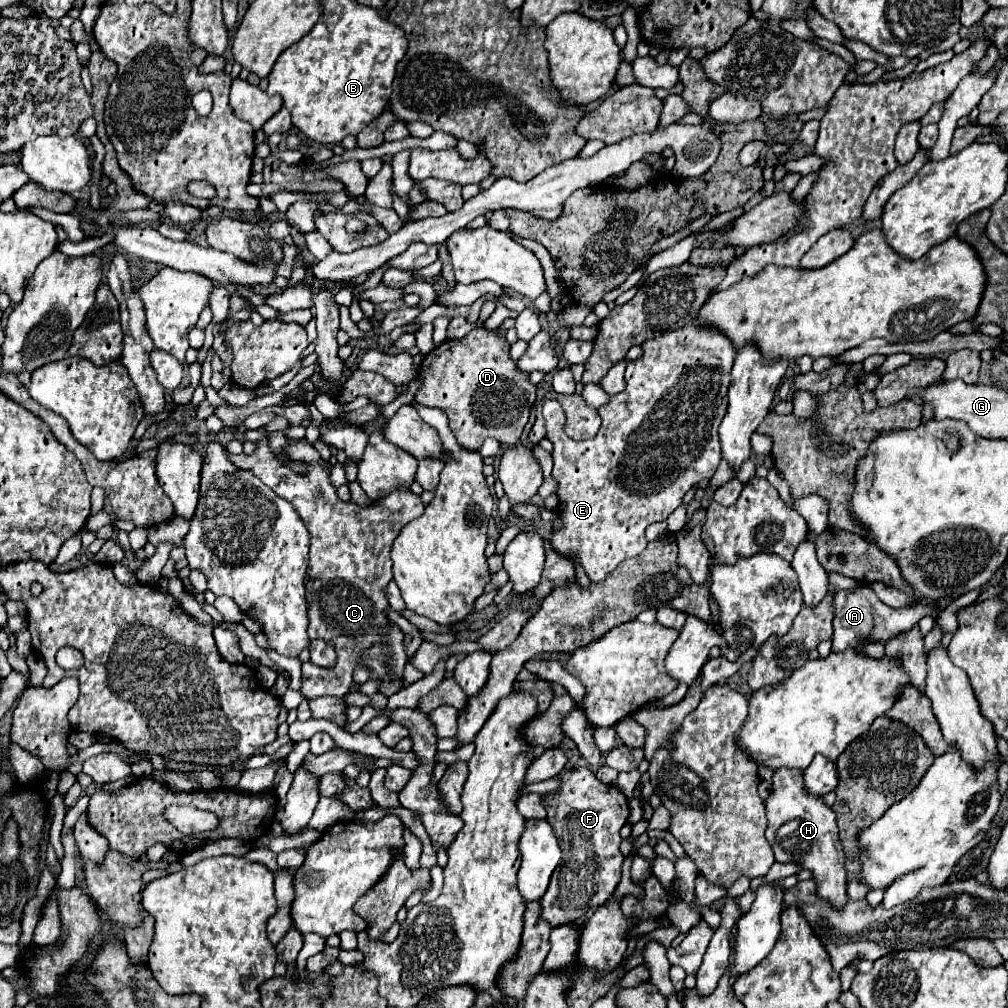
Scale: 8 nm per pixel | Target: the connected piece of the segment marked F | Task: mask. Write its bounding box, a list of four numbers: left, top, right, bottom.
[542,767,630,925]

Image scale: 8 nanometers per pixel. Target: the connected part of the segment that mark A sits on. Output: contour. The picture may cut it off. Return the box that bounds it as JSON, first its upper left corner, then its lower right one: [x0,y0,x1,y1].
[832,585,940,653]

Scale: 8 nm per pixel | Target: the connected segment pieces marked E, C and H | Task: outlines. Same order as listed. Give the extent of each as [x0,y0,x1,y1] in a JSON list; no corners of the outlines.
[[542,321,736,583],[232,435,424,699],[766,771,848,909]]

